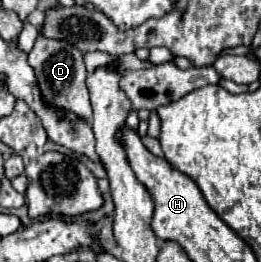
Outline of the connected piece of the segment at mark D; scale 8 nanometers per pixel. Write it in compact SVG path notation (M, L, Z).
M38 34L36 44L34 44L32 52L28 54L28 62L36 72L38 86L48 104L66 108L88 122L92 120L92 106L90 106L88 88L86 88L88 72L84 66L84 54L74 44L70 44L66 40L50 40L50 38L44 38Z

